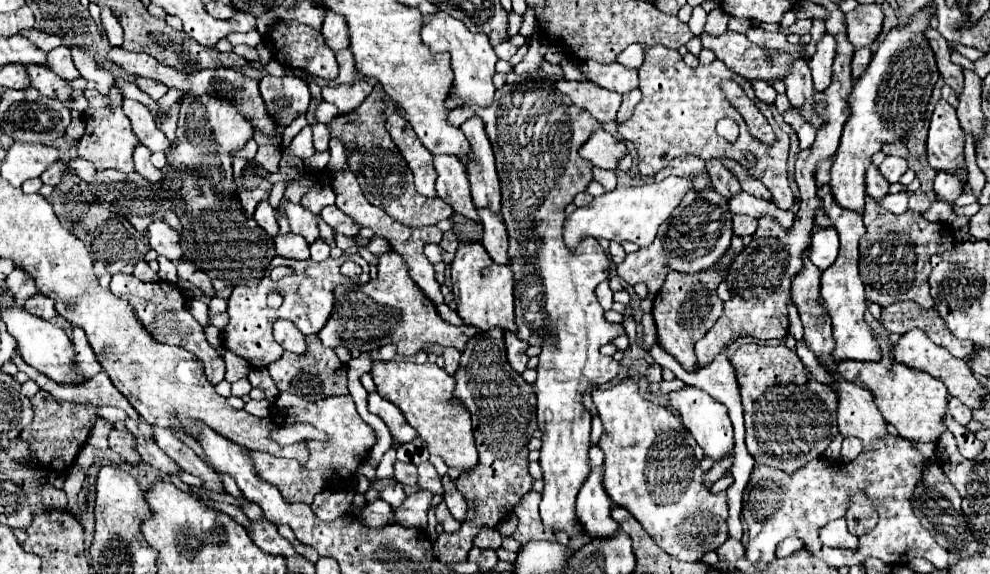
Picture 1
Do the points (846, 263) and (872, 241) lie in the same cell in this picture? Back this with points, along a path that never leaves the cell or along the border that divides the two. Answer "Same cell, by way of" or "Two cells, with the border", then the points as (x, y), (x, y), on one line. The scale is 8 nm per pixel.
Two cells, with the border (863, 213), (866, 234), (859, 242), (859, 274), (865, 287), (865, 296), (868, 302)

